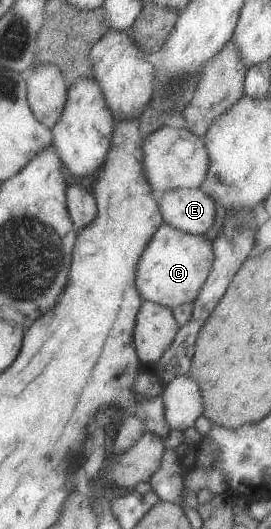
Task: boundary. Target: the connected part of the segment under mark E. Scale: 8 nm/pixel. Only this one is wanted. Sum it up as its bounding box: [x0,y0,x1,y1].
[159,188,217,235]

